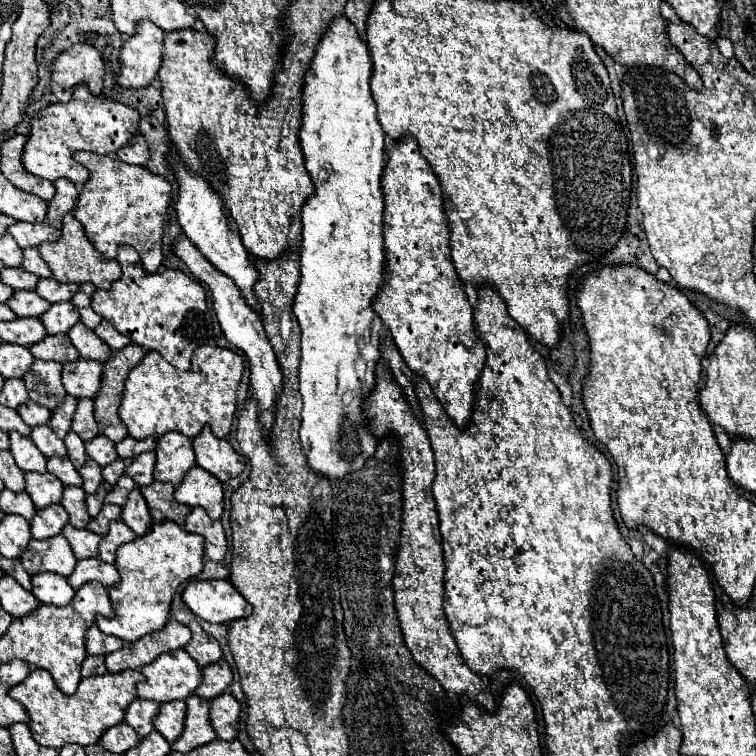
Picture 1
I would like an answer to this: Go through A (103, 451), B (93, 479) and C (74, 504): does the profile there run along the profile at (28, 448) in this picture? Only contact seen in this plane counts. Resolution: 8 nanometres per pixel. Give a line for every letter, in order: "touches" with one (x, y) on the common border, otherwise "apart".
A: apart
B: apart
C: apart

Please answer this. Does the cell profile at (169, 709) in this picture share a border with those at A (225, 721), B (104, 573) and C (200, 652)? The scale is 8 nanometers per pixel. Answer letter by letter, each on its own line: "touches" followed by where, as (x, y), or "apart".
A: apart
B: apart
C: apart

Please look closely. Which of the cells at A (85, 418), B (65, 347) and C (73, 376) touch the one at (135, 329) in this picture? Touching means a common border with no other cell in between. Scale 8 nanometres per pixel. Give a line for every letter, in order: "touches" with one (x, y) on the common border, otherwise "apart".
A: apart
B: apart
C: apart

